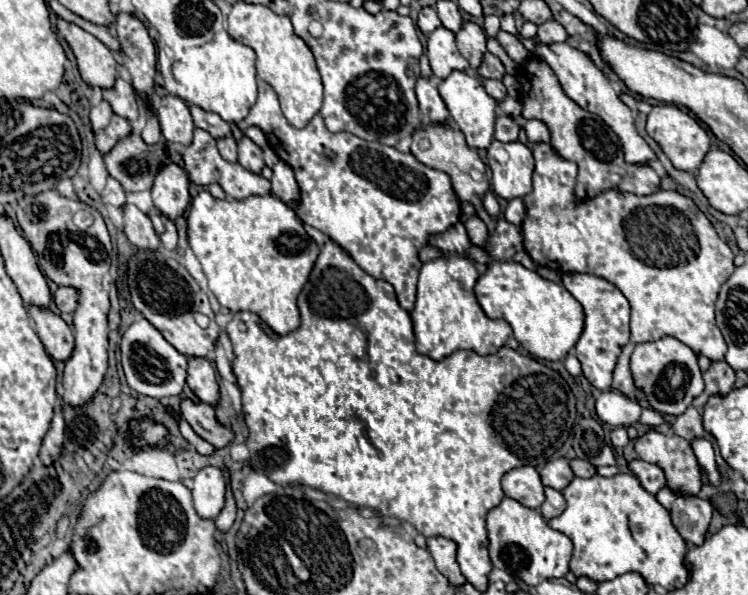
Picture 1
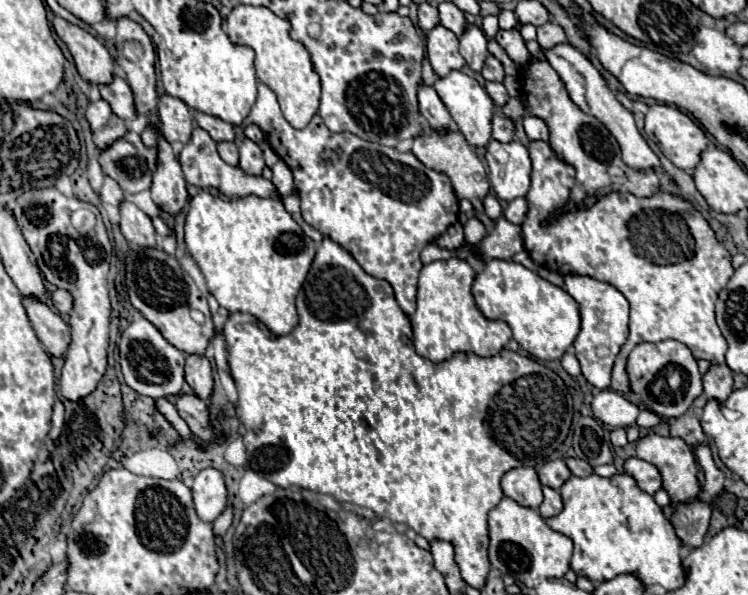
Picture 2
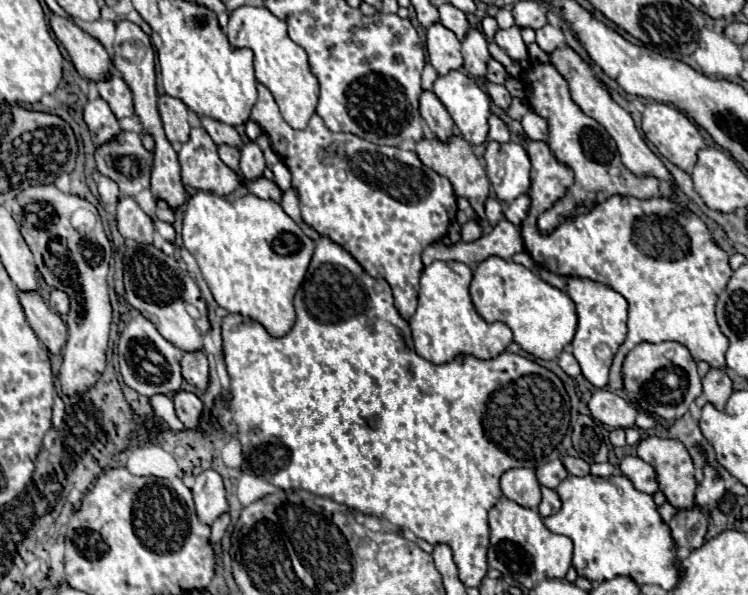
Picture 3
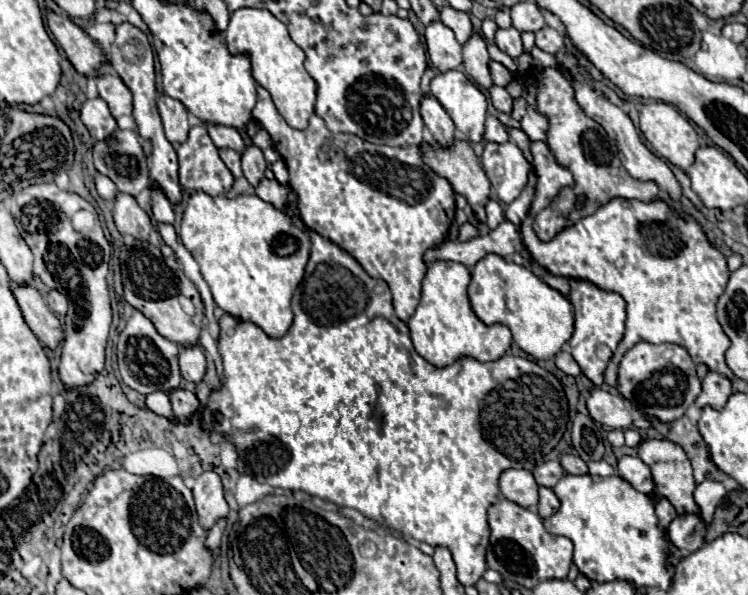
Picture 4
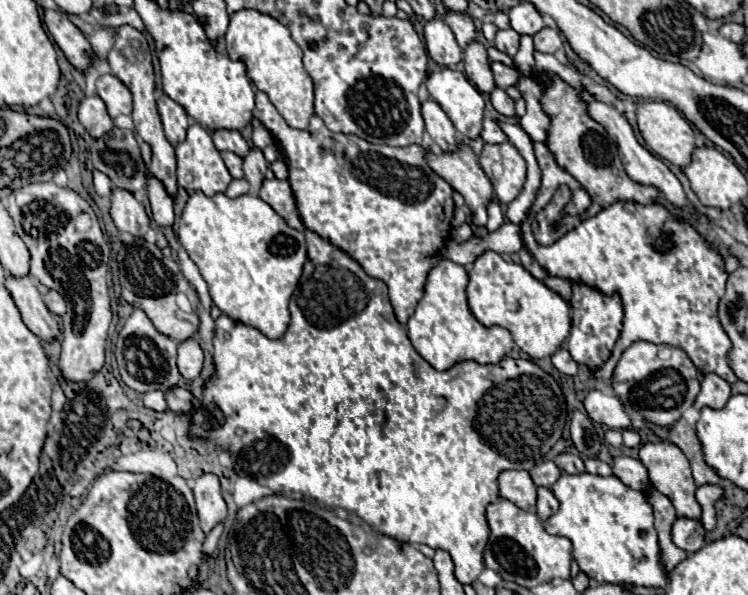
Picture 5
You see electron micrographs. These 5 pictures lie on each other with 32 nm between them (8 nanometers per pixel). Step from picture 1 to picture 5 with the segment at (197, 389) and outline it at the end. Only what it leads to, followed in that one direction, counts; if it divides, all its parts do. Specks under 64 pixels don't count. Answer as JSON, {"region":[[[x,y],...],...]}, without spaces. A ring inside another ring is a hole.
{"region":[[[186,338],[178,342],[178,370],[186,380],[200,376],[202,370],[202,350],[194,338]]]}

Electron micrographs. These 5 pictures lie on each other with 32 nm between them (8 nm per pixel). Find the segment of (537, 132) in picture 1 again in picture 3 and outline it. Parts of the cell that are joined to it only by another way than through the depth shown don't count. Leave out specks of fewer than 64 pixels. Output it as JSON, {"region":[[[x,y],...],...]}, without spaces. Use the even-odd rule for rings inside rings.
{"region":[[[528,110],[528,114],[522,118],[522,128],[524,128],[524,134],[530,138],[530,140],[546,140],[548,138],[548,124],[542,116],[538,116],[536,112]]]}

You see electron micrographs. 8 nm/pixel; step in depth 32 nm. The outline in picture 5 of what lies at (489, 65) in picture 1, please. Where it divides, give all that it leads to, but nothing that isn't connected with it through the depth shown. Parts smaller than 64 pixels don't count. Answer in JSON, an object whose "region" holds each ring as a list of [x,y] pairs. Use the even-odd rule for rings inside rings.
{"region":[[[494,62],[494,64],[492,64],[492,72],[494,72],[494,78],[496,78],[496,86],[502,88],[502,90],[518,84],[518,78],[520,78],[518,68],[506,66],[506,64],[502,64],[502,62]]]}

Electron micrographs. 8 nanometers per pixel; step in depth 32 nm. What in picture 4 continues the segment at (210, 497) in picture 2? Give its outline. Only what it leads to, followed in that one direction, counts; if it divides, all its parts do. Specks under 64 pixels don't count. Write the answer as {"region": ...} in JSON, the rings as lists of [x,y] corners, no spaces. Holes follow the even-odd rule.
{"region":[[[204,472],[196,478],[192,488],[198,518],[204,530],[210,530],[216,520],[228,516],[228,504],[224,500],[224,490],[220,476],[216,472]]]}

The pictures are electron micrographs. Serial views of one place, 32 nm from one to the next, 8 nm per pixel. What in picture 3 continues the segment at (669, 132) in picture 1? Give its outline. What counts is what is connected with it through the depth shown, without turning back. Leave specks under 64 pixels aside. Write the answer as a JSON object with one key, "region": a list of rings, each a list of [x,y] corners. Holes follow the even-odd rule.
{"region":[[[654,102],[644,108],[642,132],[646,134],[646,140],[650,140],[664,158],[668,158],[672,164],[676,164],[684,172],[692,170],[692,164],[696,164],[696,152],[704,148],[704,138],[700,136],[698,128],[680,110],[662,102]]]}

